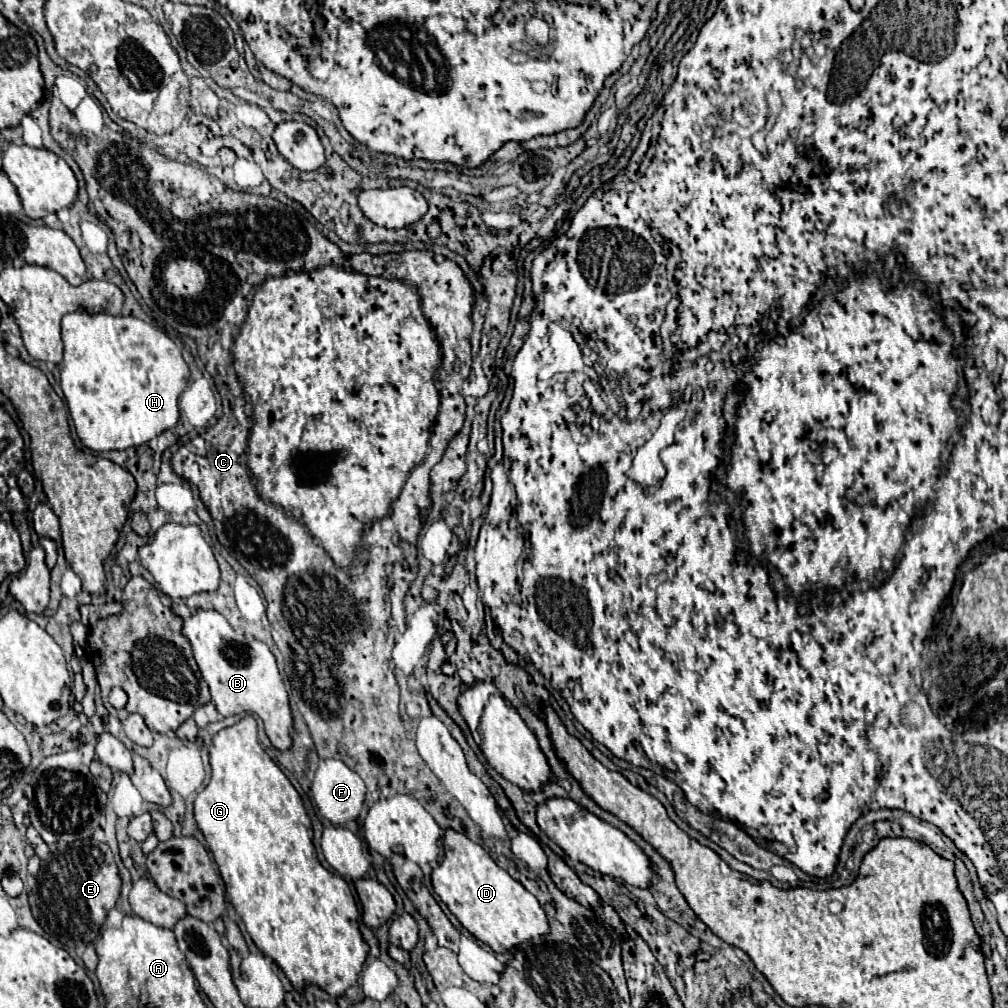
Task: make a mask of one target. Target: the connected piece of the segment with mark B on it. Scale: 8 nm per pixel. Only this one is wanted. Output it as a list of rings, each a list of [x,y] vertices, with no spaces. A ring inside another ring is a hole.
[[[198,610],[184,620],[184,636],[190,640],[194,658],[204,680],[210,686],[212,702],[222,716],[258,714],[264,720],[266,734],[274,748],[292,748],[292,710],[286,684],[278,672],[276,658],[270,648],[260,640],[246,640],[238,634],[228,620],[216,610]]]

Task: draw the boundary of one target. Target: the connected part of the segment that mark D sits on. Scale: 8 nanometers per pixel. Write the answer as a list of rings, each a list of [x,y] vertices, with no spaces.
[[[446,830],[442,842],[444,860],[436,870],[432,870],[434,892],[470,934],[488,944],[494,952],[506,952],[520,942],[550,932],[548,918],[538,900],[518,880],[502,870],[480,844],[468,840],[466,834],[456,830]]]

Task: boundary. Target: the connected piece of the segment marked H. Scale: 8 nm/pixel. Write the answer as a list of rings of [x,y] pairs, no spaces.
[[[66,314],[62,318],[62,392],[76,426],[76,434],[84,446],[96,452],[126,450],[140,446],[178,422],[178,396],[190,380],[190,368],[182,358],[182,350],[156,326],[134,316],[110,314]]]

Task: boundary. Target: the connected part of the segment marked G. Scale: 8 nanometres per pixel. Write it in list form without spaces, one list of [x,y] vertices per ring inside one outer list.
[[[244,716],[238,724],[214,736],[210,766],[212,778],[194,800],[194,816],[224,880],[227,901],[240,914],[258,950],[282,968],[294,990],[302,994],[306,984],[314,984],[334,998],[342,996],[358,982],[358,974],[370,950],[358,928],[360,912],[344,878],[320,864],[310,838],[312,822],[304,802],[286,774],[262,750],[256,720],[252,716]]]

